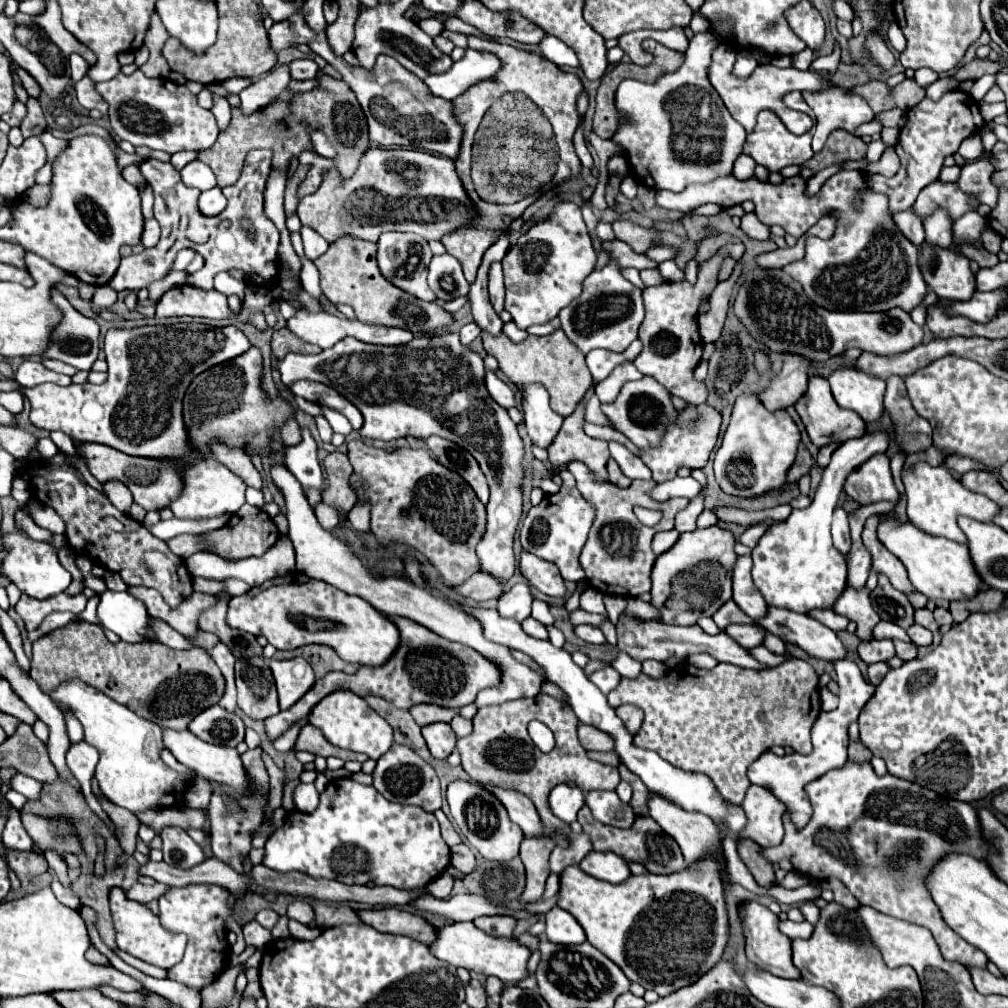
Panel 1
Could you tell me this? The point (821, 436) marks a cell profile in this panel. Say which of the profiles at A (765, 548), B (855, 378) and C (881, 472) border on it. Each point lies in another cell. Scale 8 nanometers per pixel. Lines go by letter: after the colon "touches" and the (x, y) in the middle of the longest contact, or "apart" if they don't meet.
A: touches (853, 437)
B: touches (843, 407)
C: apart

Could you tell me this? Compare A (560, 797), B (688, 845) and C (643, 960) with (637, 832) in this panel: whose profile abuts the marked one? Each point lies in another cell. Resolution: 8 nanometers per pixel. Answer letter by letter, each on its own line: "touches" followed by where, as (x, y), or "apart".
A: touches (578, 811)
B: touches (670, 837)
C: touches (667, 874)

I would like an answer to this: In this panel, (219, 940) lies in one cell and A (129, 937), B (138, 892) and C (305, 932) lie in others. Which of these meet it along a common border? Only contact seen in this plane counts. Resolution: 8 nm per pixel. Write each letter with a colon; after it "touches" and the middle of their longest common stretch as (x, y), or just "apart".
A: touches (175, 932)
B: touches (164, 893)
C: apart

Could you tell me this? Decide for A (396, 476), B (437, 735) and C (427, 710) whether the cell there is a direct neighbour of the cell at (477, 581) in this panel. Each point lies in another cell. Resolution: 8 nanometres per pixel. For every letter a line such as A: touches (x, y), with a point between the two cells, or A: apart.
A: touches (466, 579)
B: apart
C: apart

